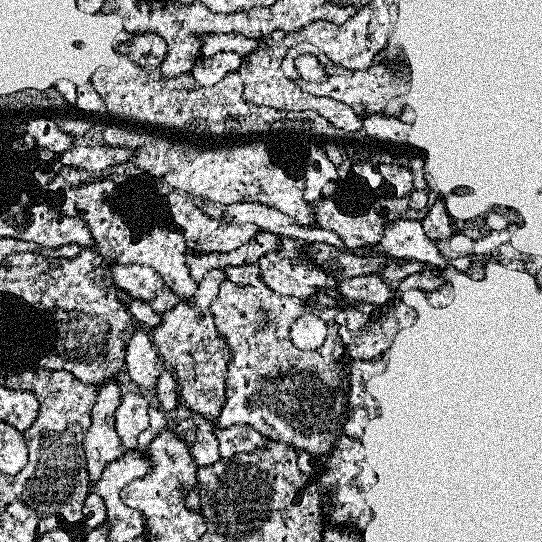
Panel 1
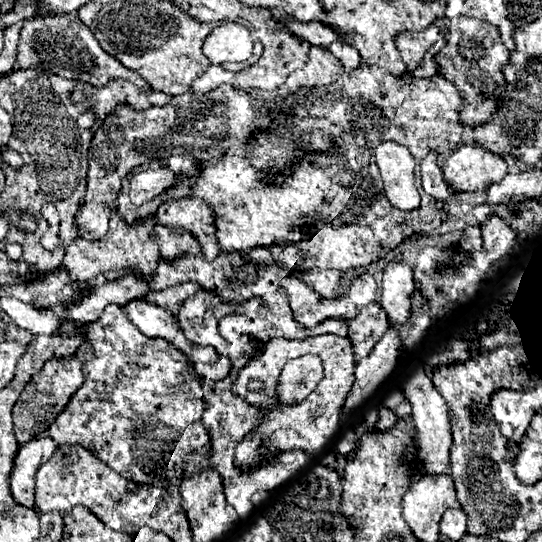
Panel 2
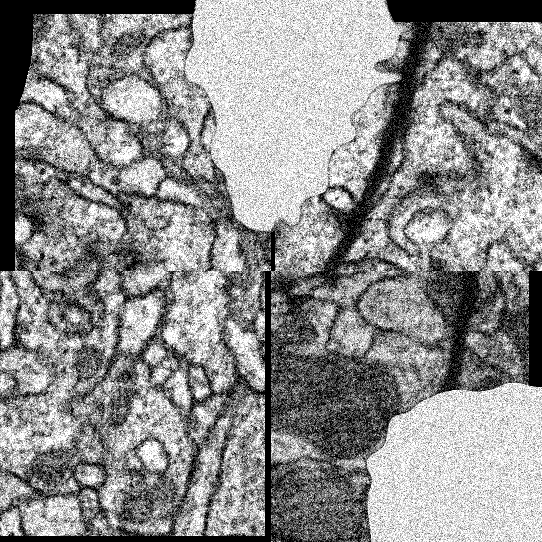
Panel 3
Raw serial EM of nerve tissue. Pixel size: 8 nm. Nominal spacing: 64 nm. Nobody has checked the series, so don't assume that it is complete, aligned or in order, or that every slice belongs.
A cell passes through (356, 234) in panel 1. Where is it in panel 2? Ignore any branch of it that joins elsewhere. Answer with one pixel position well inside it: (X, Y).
(196, 215)

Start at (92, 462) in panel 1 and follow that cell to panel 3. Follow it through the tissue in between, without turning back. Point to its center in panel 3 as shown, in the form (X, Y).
(137, 319)

